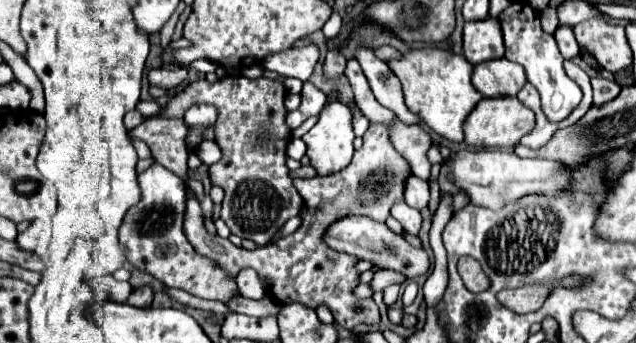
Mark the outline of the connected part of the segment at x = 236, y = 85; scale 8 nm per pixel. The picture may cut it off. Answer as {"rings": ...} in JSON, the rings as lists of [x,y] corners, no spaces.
{"rings":[[[227,76],[213,84],[207,80],[193,80],[181,92],[169,98],[157,116],[183,118],[193,104],[211,104],[219,110],[215,122],[215,142],[223,156],[217,164],[209,166],[211,184],[225,190],[221,218],[239,238],[249,238],[257,246],[265,246],[275,230],[289,218],[299,214],[303,200],[293,186],[293,178],[287,168],[287,144],[291,140],[291,128],[285,122],[287,108],[283,106],[287,88],[283,80],[269,78],[245,78]]]}

